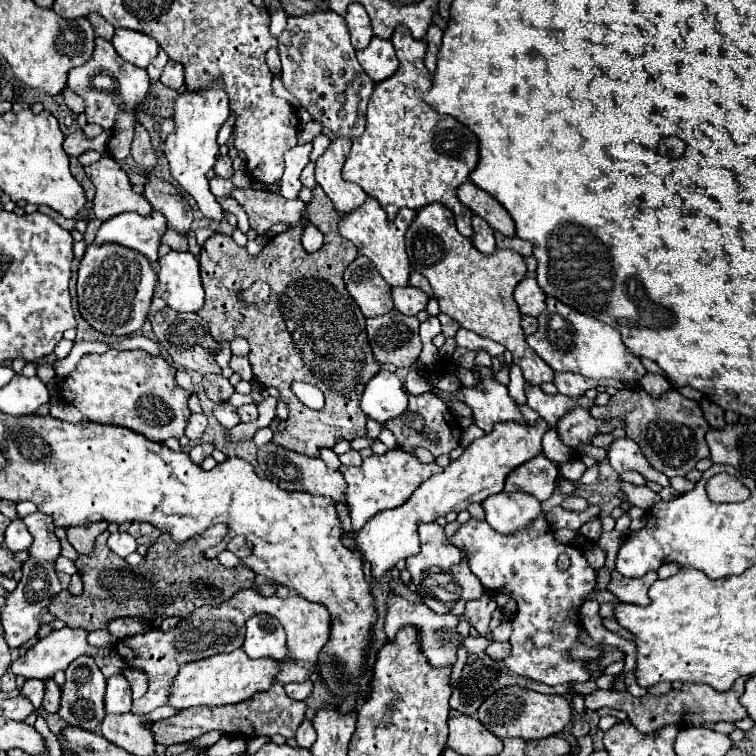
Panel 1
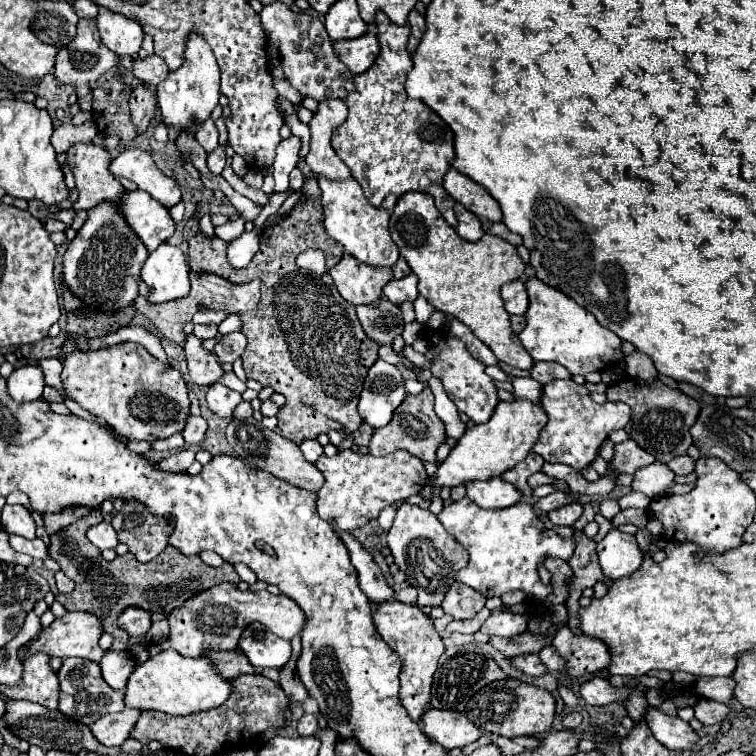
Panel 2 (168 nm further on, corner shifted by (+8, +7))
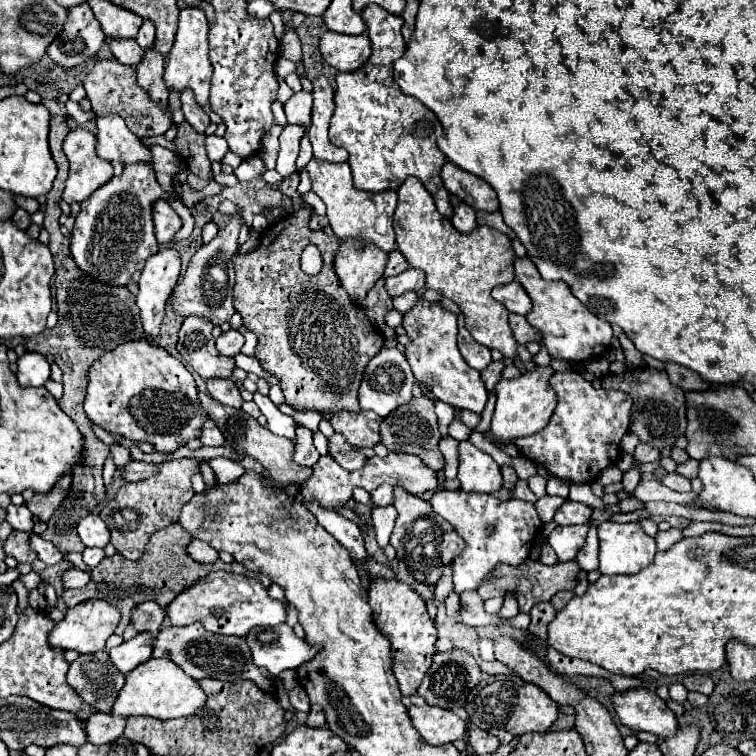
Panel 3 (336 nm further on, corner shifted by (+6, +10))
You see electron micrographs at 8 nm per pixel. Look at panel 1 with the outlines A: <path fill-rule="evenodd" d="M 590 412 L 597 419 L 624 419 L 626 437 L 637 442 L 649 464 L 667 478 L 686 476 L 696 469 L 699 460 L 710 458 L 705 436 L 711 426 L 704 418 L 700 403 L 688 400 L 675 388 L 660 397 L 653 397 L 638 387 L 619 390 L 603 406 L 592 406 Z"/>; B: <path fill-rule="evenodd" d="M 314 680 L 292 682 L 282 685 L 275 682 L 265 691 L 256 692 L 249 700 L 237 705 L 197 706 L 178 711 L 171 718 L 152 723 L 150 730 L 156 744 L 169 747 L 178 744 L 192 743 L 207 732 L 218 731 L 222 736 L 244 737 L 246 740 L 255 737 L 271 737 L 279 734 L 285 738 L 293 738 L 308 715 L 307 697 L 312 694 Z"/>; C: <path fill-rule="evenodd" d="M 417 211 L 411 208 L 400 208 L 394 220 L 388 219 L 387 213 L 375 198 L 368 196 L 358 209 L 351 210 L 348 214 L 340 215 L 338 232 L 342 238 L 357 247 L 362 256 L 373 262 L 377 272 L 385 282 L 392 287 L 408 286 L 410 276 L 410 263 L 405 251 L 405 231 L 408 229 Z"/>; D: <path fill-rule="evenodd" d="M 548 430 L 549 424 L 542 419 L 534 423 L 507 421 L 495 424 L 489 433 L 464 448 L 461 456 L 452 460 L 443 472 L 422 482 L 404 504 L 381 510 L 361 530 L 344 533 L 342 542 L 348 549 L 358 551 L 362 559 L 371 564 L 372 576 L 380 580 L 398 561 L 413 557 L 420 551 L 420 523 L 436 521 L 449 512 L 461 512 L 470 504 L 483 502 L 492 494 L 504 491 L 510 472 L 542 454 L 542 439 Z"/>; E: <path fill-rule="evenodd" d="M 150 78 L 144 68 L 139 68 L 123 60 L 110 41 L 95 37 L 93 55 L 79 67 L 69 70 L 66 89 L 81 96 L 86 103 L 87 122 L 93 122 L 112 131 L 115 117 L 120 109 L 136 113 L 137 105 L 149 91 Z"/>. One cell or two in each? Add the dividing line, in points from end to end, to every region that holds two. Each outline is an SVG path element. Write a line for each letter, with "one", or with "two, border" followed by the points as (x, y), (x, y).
A: one
B: two, border (284, 685), (284, 691), (290, 697), (305, 701)
C: one
D: one
E: one

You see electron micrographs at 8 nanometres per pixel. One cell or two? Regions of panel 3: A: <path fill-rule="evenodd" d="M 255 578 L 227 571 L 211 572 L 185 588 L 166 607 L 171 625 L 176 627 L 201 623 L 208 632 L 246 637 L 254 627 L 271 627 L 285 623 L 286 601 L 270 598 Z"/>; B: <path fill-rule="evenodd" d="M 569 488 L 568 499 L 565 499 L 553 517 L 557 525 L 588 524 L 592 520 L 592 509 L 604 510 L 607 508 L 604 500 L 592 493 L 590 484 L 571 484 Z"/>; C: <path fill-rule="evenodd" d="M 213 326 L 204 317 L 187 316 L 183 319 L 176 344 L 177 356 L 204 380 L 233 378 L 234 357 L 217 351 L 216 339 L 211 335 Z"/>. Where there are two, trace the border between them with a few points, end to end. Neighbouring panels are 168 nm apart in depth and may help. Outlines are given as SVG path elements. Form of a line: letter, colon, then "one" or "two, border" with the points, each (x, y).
A: one
B: two, border (568, 499), (584, 503), (591, 509)
C: one

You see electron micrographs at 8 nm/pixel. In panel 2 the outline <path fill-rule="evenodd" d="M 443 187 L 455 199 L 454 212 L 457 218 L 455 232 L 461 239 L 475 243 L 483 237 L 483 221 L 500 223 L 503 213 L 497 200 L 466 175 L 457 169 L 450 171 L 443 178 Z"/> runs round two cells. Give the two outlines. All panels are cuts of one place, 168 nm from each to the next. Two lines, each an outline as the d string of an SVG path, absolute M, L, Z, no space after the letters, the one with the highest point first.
M450 168L450 171L445 174L443 187L456 203L479 216L480 220L502 222L503 213L497 200L479 183L474 183L466 175L458 173L457 169Z
M459 203L455 204L454 212L457 218L455 232L459 234L459 237L472 243L479 241L484 234L483 221L480 220L480 217Z

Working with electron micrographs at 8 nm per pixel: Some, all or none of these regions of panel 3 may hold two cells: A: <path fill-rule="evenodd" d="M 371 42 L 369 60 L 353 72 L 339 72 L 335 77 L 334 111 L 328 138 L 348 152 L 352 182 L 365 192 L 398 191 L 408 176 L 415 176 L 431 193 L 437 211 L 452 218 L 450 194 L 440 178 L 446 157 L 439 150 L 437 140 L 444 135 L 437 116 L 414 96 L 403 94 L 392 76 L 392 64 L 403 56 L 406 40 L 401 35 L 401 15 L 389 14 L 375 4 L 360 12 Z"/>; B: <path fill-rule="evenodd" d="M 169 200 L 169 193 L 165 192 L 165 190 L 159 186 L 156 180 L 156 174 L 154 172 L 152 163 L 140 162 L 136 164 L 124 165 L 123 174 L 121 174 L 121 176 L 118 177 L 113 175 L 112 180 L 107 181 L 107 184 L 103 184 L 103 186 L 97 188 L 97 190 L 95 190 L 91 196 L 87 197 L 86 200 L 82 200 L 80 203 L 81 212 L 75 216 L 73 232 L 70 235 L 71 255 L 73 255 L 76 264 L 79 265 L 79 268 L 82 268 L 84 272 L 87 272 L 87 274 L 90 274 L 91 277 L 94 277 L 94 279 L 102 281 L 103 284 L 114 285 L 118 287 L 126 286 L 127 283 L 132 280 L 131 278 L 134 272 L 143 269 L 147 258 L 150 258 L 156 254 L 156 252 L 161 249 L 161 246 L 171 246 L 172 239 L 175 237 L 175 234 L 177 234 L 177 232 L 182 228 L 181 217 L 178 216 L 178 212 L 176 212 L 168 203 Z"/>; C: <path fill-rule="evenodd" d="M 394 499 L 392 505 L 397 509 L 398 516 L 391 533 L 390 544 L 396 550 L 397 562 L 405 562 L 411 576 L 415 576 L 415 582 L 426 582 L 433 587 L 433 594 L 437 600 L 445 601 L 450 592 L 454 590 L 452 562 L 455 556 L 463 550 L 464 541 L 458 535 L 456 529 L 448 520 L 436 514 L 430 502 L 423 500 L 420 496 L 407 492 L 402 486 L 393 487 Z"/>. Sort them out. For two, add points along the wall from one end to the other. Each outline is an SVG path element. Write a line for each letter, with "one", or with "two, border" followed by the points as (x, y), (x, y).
A: one
B: two, border (167, 201), (162, 198), (159, 199), (151, 209), (154, 233), (160, 246)
C: two, border (451, 564), (446, 563), (441, 568), (433, 587)

